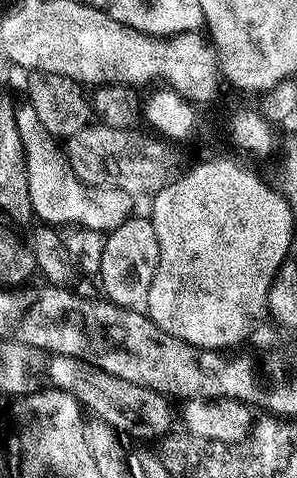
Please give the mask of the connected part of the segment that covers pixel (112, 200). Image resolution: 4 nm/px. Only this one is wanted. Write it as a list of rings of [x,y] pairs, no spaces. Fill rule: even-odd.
[[[27,100],[20,101],[16,108],[16,123],[19,136],[23,140],[25,162],[28,168],[28,192],[34,217],[44,225],[62,228],[65,224],[79,224],[95,232],[108,234],[121,227],[128,218],[132,217],[135,203],[132,197],[114,186],[88,185],[87,200],[80,200],[80,183],[68,172],[62,153],[57,152],[58,143],[52,139],[35,113],[35,108]]]

